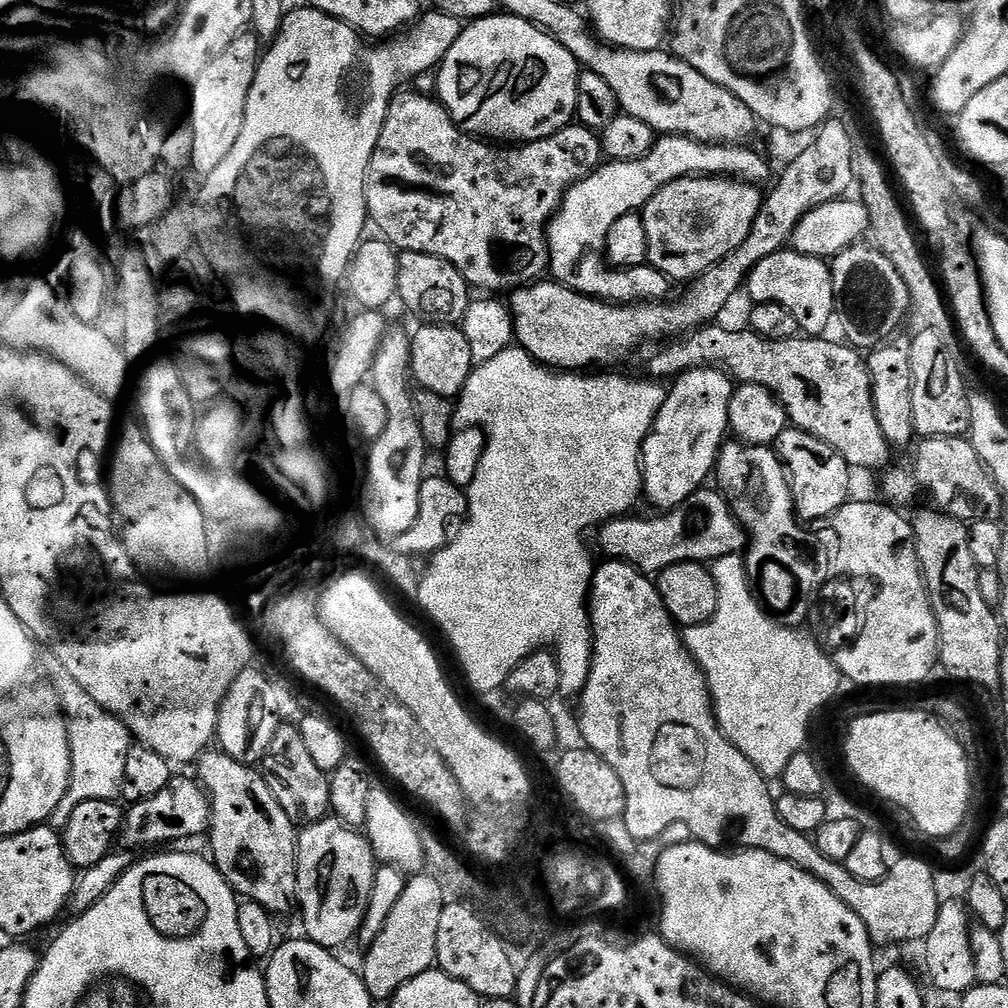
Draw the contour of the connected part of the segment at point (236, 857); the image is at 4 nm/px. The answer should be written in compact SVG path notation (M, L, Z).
M223 754L211 756L199 765L201 768L198 775L199 783L212 803L210 859L237 897L262 906L273 917L281 918L298 904L297 825L293 824L286 810L282 810L267 779L263 775L260 777L255 767L240 764Z

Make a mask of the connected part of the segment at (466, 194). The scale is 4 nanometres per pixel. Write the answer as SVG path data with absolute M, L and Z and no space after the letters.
M408 92L397 95L393 99L391 107L388 108L388 118L384 123L384 130L380 135L380 145L376 148L376 153L372 155L371 175L374 177L374 192L369 195L368 206L373 213L385 216L392 224L397 224L404 231L404 236L409 240L413 249L421 252L432 252L436 256L443 257L444 260L451 261L452 264L466 270L473 285L481 284L484 288L508 288L515 290L539 281L541 277L549 271L550 255L548 253L548 225L552 222L552 217L560 209L560 204L564 201L564 196L582 178L586 178L590 173L596 171L602 163L602 140L593 129L583 126L569 126L561 132L555 132L552 136L547 136L541 140L530 140L521 143L519 146L493 146L487 139L477 138L469 134L454 119L451 111L439 99L431 100L428 96L419 96L416 92Z

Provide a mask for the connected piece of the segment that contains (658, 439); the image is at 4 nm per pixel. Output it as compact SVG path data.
M705 366L692 368L675 377L667 389L662 410L652 424L652 432L645 438L643 450L643 495L656 510L671 510L686 503L690 497L709 483L710 477L715 473L716 460L720 456L720 449L726 443L730 425L728 411L734 393L734 380L722 368Z

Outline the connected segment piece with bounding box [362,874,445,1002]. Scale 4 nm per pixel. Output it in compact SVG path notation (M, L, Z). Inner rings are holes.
M416 874L405 883L402 898L398 898L394 906L394 914L390 914L382 934L365 955L368 957L364 960L362 975L373 1001L391 1001L398 989L424 972L433 971L438 946L438 924L442 919L444 905L442 887L435 875Z

